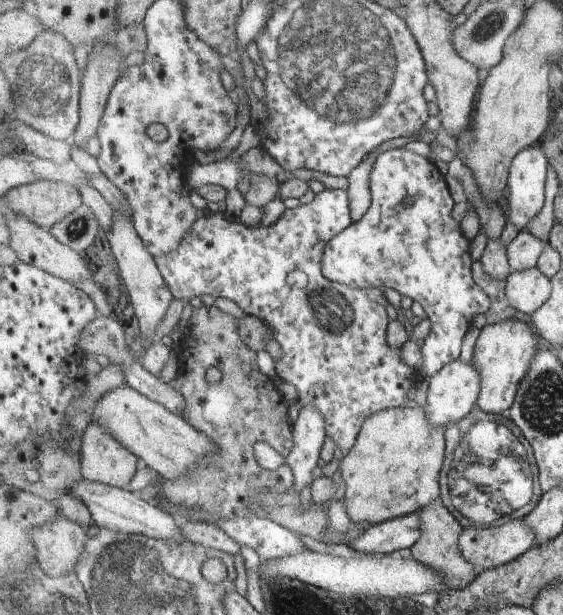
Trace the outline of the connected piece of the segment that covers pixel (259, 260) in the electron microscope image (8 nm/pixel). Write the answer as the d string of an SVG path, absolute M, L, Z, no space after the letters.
M325 189L317 193L309 203L300 204L295 209L286 209L286 212L280 217L280 220L269 227L260 226L252 228L242 223L240 218L237 219L219 213L206 214L198 218L193 224L193 227L186 233L185 238L182 239L180 246L176 250L156 257L160 272L164 275L175 298L188 299L193 302L197 302L197 298L199 298L199 296L204 296L204 294L210 294L214 298L228 298L240 306L244 312L250 315L259 316L267 322L268 326L270 326L273 340L276 340L276 342L280 344L280 348L282 348L283 352L279 360L276 360L276 378L282 379L296 387L298 402L302 407L314 405L324 415L327 435L334 442L334 448L338 447L342 454L348 454L348 452L352 450L366 419L380 411L407 407L406 404L410 401L408 400L408 392L412 390L412 386L416 385L416 383L423 381L416 368L410 367L408 364L402 362L402 358L400 358L400 349L395 349L390 346L388 334L389 322L391 319L384 305L384 302L387 301L381 290L377 288L352 288L337 283L336 281L331 281L323 271L323 256L325 255L328 243L333 238L336 238L341 232L344 232L352 223L353 218L351 215L348 192Z

